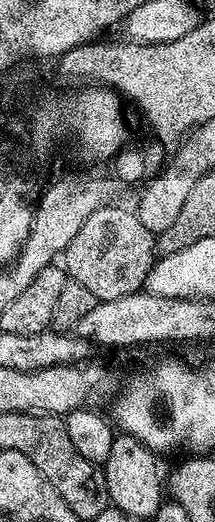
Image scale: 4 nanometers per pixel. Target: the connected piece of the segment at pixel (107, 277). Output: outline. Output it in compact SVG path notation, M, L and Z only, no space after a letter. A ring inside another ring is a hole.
M105 207L94 211L82 225L78 235L62 254L62 268L71 280L87 287L97 301L122 299L145 288L153 265L158 260L156 237L137 219L135 212L128 209Z

